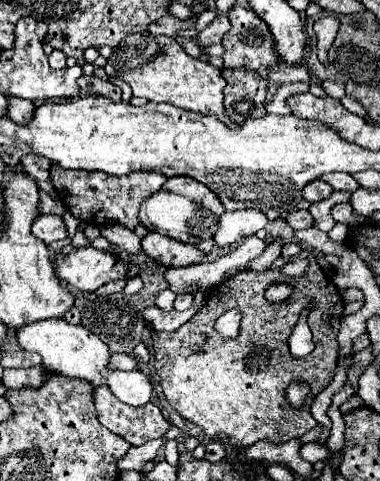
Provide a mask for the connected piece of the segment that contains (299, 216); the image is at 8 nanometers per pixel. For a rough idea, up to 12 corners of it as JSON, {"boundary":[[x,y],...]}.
{"boundary":[[305,209],[289,213],[285,221],[291,229],[311,225],[311,213]]}

